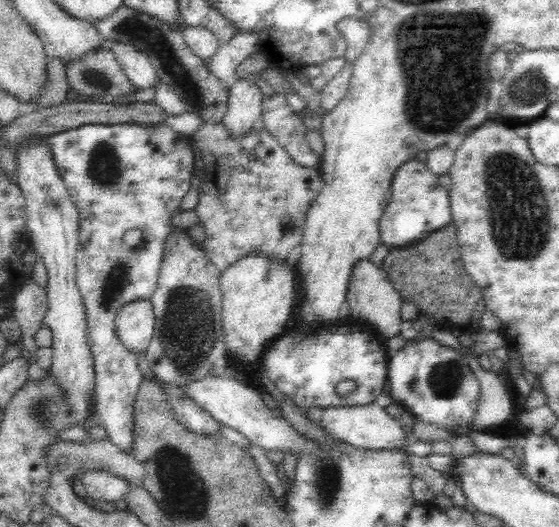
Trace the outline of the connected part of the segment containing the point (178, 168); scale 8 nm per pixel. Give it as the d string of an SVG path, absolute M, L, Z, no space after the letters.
M120 123L83 124L47 136L59 177L69 190L78 209L80 248L75 259L75 280L86 309L88 346L94 359L96 423L103 426L106 437L121 450L132 454L134 405L144 377L139 363L116 335L115 319L121 307L131 301L149 300L157 288L167 236L181 227L170 222L181 210L179 203L191 187L195 153L191 137L178 134L169 126Z

